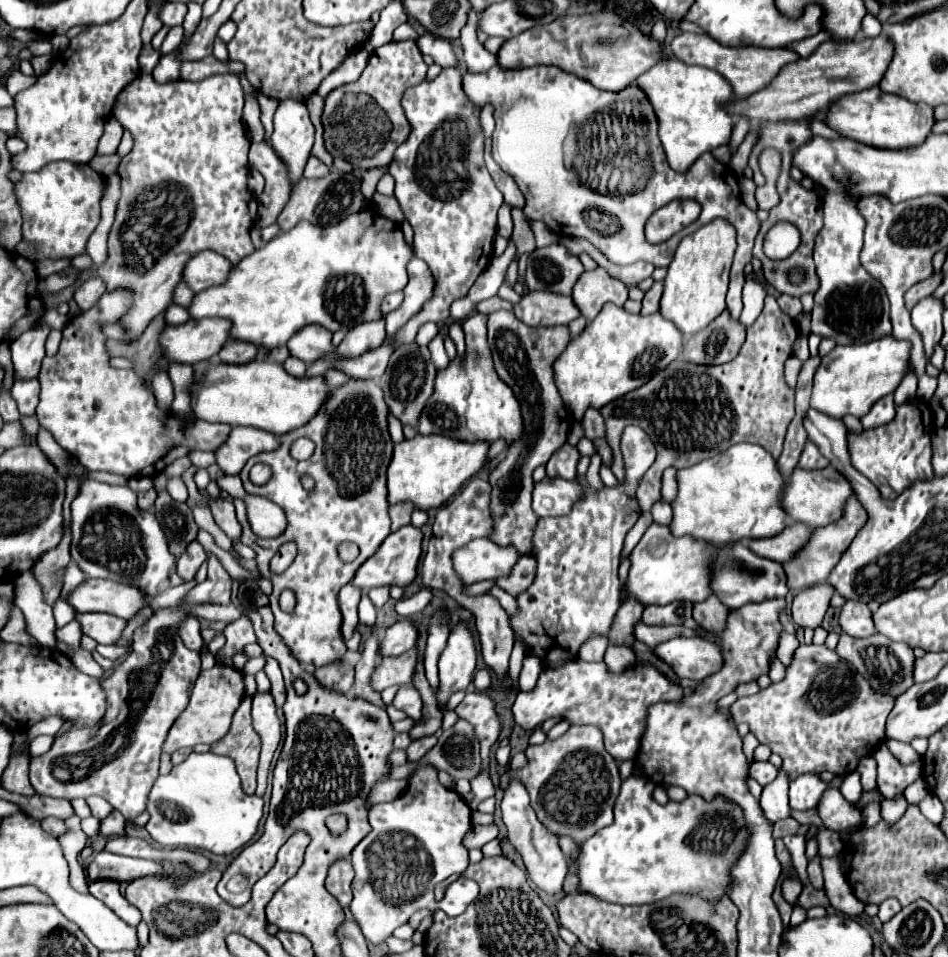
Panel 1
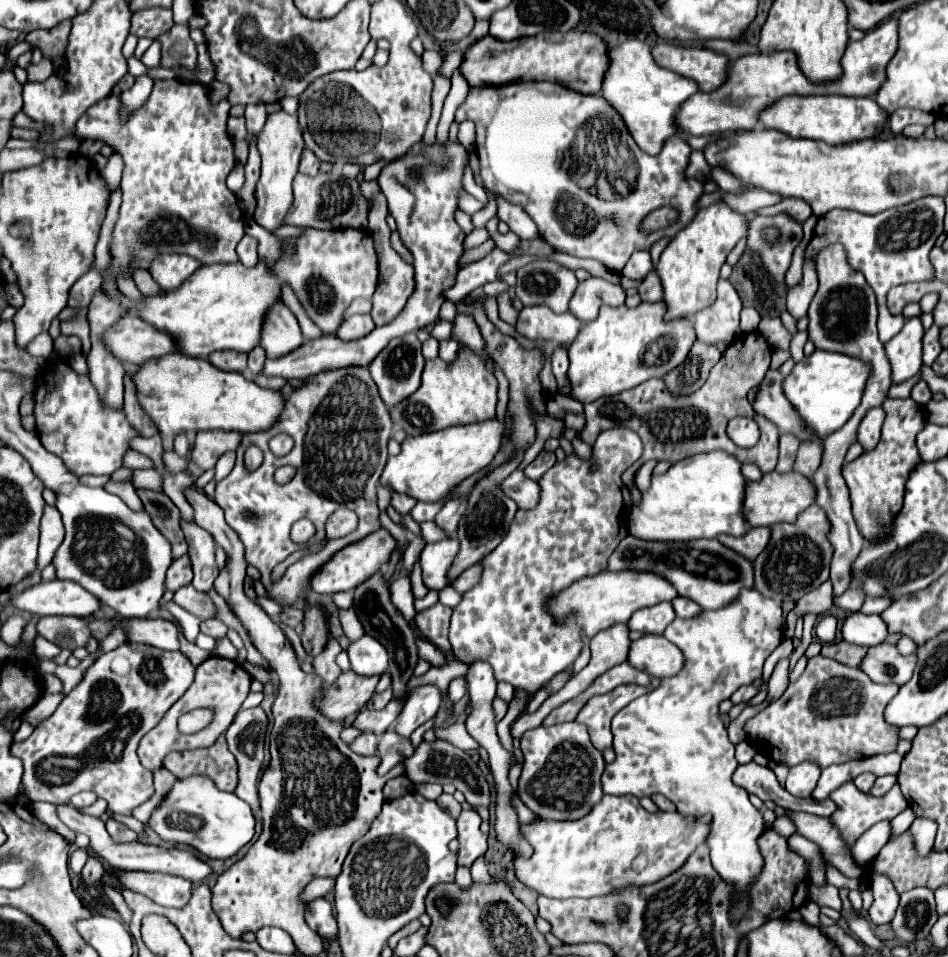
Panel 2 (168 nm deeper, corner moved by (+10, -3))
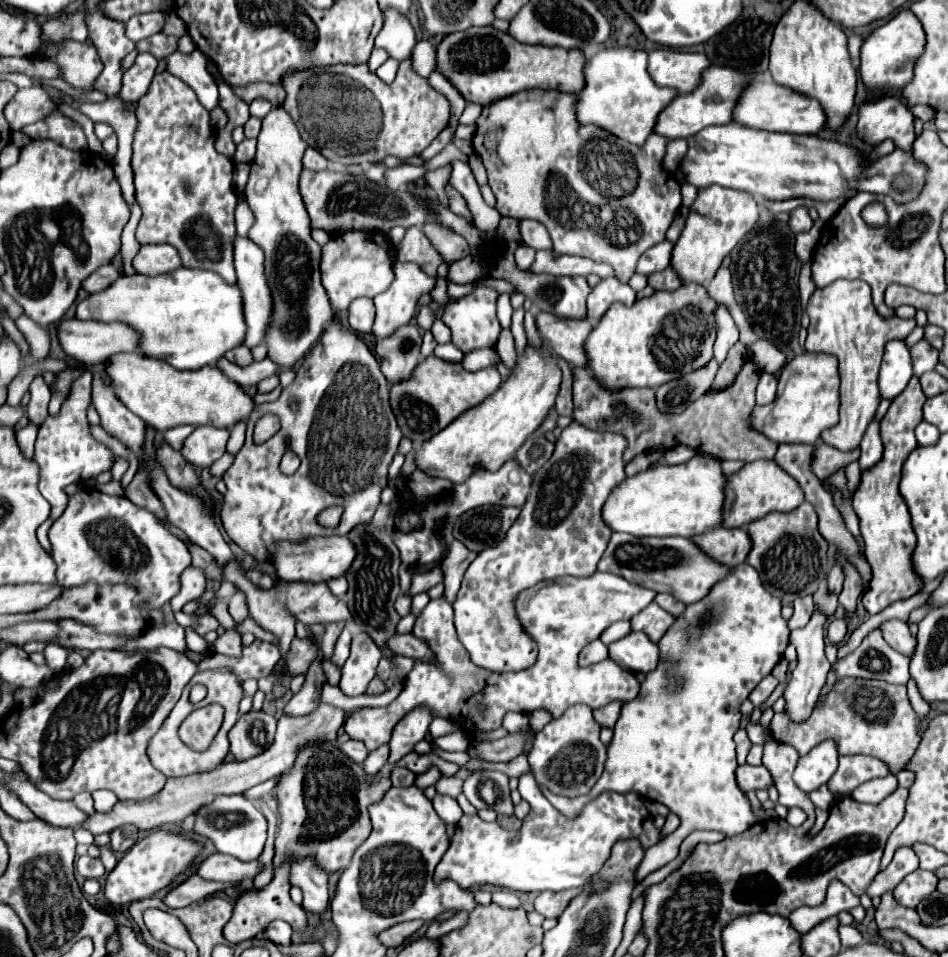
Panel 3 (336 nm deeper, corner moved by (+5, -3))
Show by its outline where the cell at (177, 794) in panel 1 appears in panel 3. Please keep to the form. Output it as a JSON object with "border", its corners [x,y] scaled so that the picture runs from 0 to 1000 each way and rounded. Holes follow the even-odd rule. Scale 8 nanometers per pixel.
{"border":[[[228,832],[224,840],[209,844],[205,848],[205,853],[207,853],[205,871],[224,878],[232,892],[243,892],[255,901],[264,901],[274,894],[278,880],[281,880],[281,855],[270,844],[270,840],[264,838],[262,834],[257,834],[257,832]]]}

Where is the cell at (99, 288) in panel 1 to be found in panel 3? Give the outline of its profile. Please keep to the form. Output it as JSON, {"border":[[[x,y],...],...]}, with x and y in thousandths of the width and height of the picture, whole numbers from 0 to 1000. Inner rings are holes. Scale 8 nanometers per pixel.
{"border":[[[110,276],[110,278],[105,278],[101,284],[97,284],[97,286],[86,295],[86,301],[89,301],[93,307],[108,305],[108,303],[114,301],[122,290],[124,290],[124,282],[122,282],[118,276]]]}

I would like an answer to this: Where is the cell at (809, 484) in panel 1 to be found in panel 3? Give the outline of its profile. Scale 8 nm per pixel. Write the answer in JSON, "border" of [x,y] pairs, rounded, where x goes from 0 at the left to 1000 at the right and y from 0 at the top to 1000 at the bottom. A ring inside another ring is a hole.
{"border":[[[800,481],[787,485],[778,495],[768,497],[764,545],[766,552],[783,552],[812,535],[835,535],[848,525],[848,514],[835,497],[831,497],[816,481]]]}

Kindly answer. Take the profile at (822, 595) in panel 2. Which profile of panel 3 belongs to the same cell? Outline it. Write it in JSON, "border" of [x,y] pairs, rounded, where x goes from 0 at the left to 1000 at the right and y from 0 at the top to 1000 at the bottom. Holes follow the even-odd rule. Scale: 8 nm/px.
{"border":[[[880,591],[878,596],[876,596],[876,600],[873,600],[873,619],[876,621],[886,621],[886,617],[888,617],[888,596],[886,596],[886,591]]]}

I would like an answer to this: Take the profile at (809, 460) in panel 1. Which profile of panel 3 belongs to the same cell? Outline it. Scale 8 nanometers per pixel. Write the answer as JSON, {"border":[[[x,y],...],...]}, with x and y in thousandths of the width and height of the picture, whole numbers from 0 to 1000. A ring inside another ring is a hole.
{"border":[[[863,462],[863,464],[859,466],[857,493],[859,493],[865,502],[869,502],[869,499],[873,499],[876,495],[880,495],[884,489],[888,489],[888,487],[905,481],[905,476],[907,476],[907,470],[901,470],[901,472],[895,472],[895,474],[892,474],[892,472],[886,472],[886,470],[882,470],[882,468],[873,466],[873,464],[865,464],[865,462]]]}

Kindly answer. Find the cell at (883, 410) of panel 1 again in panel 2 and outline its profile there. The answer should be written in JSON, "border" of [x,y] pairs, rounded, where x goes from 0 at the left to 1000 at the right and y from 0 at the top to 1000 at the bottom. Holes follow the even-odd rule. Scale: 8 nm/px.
{"border":[[[919,426],[915,431],[915,435],[910,437],[910,441],[906,443],[906,464],[910,466],[912,472],[921,470],[927,462],[927,456],[929,456],[929,445],[931,445],[931,439],[934,439],[934,431],[931,426]]]}

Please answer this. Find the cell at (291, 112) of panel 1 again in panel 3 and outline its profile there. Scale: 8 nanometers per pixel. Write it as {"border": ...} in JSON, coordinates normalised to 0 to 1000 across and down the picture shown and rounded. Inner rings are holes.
{"border":[[[293,111],[276,125],[270,155],[257,205],[270,226],[264,249],[281,265],[281,288],[289,305],[289,332],[278,359],[289,378],[297,385],[308,385],[335,357],[342,341],[352,332],[338,295],[338,257],[327,249],[325,222],[314,201],[319,161],[325,150],[319,146],[306,119]]]}

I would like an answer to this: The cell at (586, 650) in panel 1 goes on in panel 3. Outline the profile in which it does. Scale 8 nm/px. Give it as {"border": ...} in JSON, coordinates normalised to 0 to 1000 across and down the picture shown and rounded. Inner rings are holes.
{"border":[[[574,741],[564,742],[558,745],[557,748],[559,749],[559,758],[565,765],[572,763],[572,761],[582,751],[581,746]]]}

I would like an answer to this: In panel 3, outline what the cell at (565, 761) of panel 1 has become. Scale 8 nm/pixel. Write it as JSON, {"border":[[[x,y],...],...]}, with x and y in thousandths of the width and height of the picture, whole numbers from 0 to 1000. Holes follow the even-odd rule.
{"border":[[[608,736],[593,750],[578,754],[563,771],[557,796],[570,823],[578,823],[582,830],[595,834],[622,830],[639,798],[639,780],[633,775],[633,761],[624,750],[624,740]]]}

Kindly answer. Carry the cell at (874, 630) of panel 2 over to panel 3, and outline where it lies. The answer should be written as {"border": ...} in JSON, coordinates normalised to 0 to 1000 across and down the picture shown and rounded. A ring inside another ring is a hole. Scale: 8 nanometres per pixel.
{"border":[[[935,648],[928,652],[930,658],[930,667],[947,681],[962,685],[964,675],[966,675],[966,667],[960,665],[960,658],[956,654],[956,650],[951,648]]]}

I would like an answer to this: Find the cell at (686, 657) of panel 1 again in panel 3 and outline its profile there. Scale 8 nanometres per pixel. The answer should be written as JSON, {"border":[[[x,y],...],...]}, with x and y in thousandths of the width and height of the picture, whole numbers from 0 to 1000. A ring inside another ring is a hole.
{"border":[[[667,660],[660,667],[643,673],[643,688],[660,700],[684,704],[694,696],[696,681],[694,673],[686,671],[681,662]]]}

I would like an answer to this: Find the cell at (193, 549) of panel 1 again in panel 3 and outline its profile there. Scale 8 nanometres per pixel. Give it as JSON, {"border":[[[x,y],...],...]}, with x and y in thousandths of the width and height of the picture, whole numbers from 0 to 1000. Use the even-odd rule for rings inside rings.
{"border":[[[196,594],[196,598],[192,598],[192,606],[190,606],[190,619],[188,623],[184,623],[179,627],[181,631],[181,637],[188,639],[196,629],[209,625],[217,614],[217,602],[213,602],[213,596],[211,594]]]}

